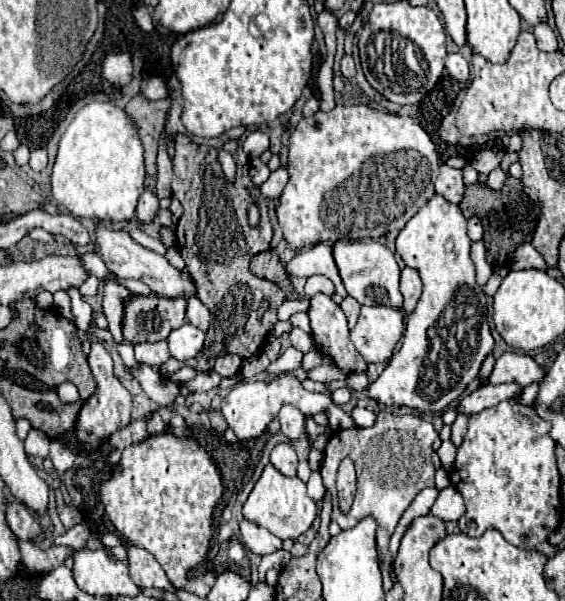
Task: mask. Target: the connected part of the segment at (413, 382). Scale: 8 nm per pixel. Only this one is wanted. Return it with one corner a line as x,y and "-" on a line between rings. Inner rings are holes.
434,194
430,202
400,230
396,252
414,266
424,282
422,296
406,318
400,350
384,372
368,386
366,396
382,406
408,406
420,412
444,412
478,376
484,358
494,348
486,320
486,296
474,280
466,218
456,204

